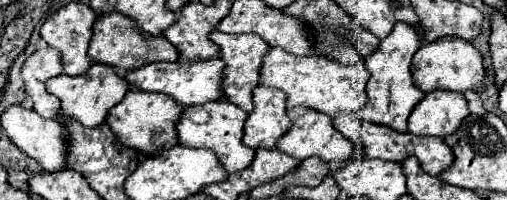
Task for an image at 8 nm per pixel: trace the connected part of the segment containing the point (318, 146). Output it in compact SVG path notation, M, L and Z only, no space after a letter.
M293 108L287 112L287 116L291 120L291 128L285 132L285 136L277 140L277 148L281 152L291 154L299 160L319 156L323 162L345 162L351 156L353 142L333 128L331 118L327 114L311 110L311 108Z

